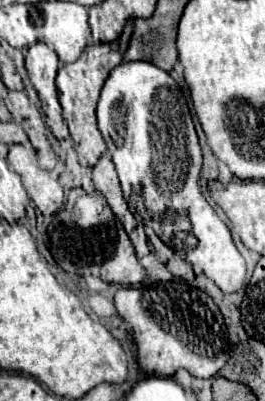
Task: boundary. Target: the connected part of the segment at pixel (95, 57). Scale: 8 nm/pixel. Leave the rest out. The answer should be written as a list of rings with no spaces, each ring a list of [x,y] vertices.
[[[133,21],[127,23],[121,39],[117,39],[115,43],[101,43],[101,45],[85,47],[83,55],[75,63],[63,65],[61,71],[57,73],[57,91],[59,91],[65,123],[69,125],[69,131],[71,131],[71,137],[73,137],[73,143],[75,143],[75,151],[79,155],[79,163],[85,165],[85,167],[93,167],[99,161],[99,157],[107,151],[105,139],[103,139],[101,131],[97,129],[95,107],[97,107],[99,93],[101,93],[105,79],[109,77],[111,69],[115,69],[121,63],[123,53],[127,51],[131,33],[133,33]]]

